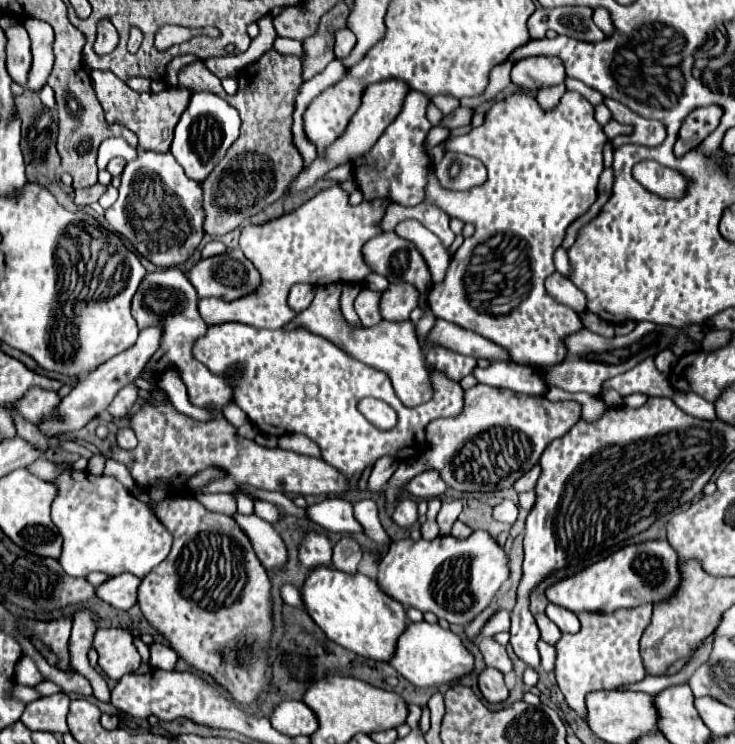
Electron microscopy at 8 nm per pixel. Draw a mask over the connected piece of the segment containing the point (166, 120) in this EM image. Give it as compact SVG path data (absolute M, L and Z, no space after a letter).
M93 71L91 81L95 87L97 99L101 101L103 109L105 109L105 119L109 123L117 121L117 123L129 127L139 137L139 147L143 147L143 149L151 149L151 151L159 151L159 153L169 151L171 141L173 141L173 129L193 95L191 89L169 87L169 89L163 89L161 93L137 93L137 91L131 91L121 79L117 79L109 71Z

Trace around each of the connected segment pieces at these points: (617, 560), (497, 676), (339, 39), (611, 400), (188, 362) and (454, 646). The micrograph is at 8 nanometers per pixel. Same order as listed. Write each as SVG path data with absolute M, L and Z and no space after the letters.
M665 539L643 541L627 545L613 555L599 559L597 563L557 581L545 589L545 597L573 613L579 611L603 611L611 613L621 607L639 607L643 603L659 603L673 595L679 587L679 557Z
M485 667L477 677L477 685L489 703L501 703L503 699L509 697L509 689L505 687L503 675L497 669Z
M349 29L335 31L335 55L345 57L345 49L353 49L355 35Z
M605 389L601 393L601 399L605 401L607 407L619 407L619 405L623 405L623 397L617 391L613 391L613 389Z
M177 267L159 269L159 271L145 275L145 279L141 281L141 285L133 297L131 315L135 317L139 329L153 327L153 325L161 327L163 337L161 337L161 347L153 353L153 357L145 365L143 373L151 373L153 377L155 375L159 377L169 369L177 369L187 387L189 401L195 407L205 407L205 409L213 407L217 411L223 411L223 407L233 401L233 379L243 371L243 367L237 365L237 367L231 367L223 375L215 375L201 361L197 361L193 357L195 339L199 339L207 331L207 325L197 311L197 303L199 303L199 295L181 269L177 269Z
M421 621L409 623L407 629L401 633L395 643L395 655L391 657L389 665L415 687L431 687L451 683L467 675L473 669L473 655L465 649L463 641L449 629Z

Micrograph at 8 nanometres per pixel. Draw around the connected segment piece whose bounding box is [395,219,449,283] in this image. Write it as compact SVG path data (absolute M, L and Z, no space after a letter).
M403 221L395 227L395 233L407 241L411 241L417 251L423 255L429 273L431 273L431 281L433 283L441 283L445 279L445 271L449 267L449 255L447 249L443 247L443 243L439 241L439 237L435 237L429 229L425 229L419 221Z

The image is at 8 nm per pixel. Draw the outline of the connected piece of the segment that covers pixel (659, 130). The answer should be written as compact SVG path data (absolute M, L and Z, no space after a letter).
M605 98L604 104L609 111L614 111L614 119L619 119L623 125L631 125L633 133L631 135L619 135L613 141L613 147L621 147L623 143L637 143L637 145L645 145L645 147L655 147L661 145L665 139L665 125L661 121L655 119L645 119L637 113L633 113L629 107L613 108L613 104L622 104L611 98Z

